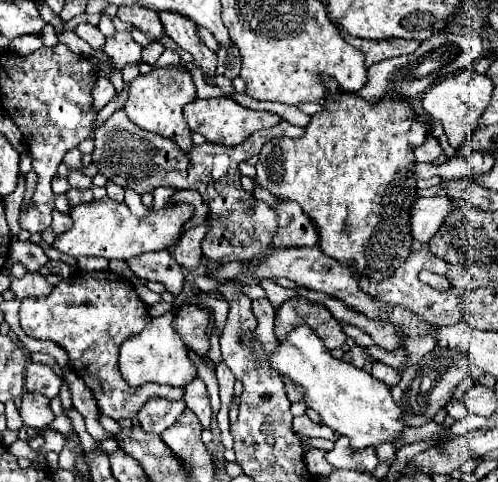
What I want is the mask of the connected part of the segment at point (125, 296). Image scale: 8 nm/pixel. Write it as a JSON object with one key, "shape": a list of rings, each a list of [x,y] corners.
{"shape":[[[75,272],[73,278],[61,280],[49,296],[25,298],[21,302],[19,318],[21,330],[27,336],[39,340],[53,340],[63,350],[67,350],[73,370],[91,388],[101,414],[107,414],[115,420],[133,418],[141,410],[141,406],[153,396],[163,396],[171,400],[181,398],[181,388],[155,384],[147,384],[143,388],[129,388],[129,384],[125,384],[117,368],[119,348],[127,338],[137,336],[151,322],[151,316],[131,282],[117,272]]]}

